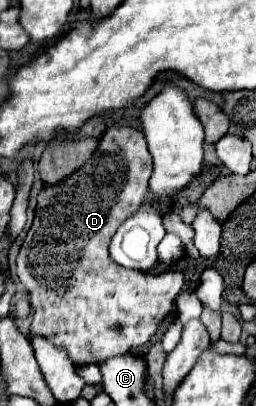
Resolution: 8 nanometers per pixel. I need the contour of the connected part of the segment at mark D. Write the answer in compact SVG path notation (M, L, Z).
M112 126L102 136L96 154L80 170L56 186L46 186L38 196L36 218L18 252L16 272L20 282L28 288L34 306L30 332L46 336L56 346L64 346L74 364L98 364L98 360L108 356L144 346L172 310L172 304L185 284L182 271L169 270L152 275L116 266L108 260L108 242L118 226L142 206L150 174L152 158L144 134L136 128Z

